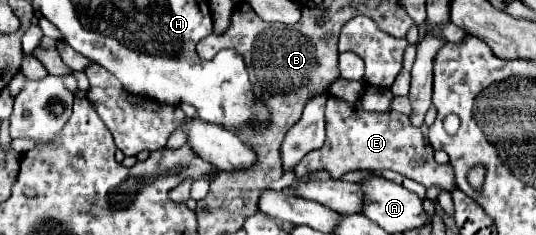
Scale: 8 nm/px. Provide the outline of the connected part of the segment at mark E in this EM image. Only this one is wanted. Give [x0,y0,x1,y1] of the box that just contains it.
[295,97,455,191]

